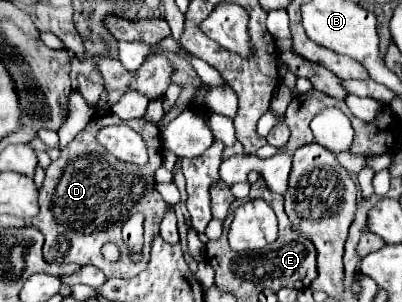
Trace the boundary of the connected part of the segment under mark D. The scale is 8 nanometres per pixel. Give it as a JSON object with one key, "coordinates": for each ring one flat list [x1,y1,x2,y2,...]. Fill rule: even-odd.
{"coordinates":[[100,115,94,117,84,131,80,131,66,149,60,151,60,157,50,163,46,169,46,179,40,189,38,205,40,213,32,219,32,225,38,227,44,237,44,259,48,263,80,263,80,265,96,265,104,271,106,277,134,277,144,267,148,267,148,253,140,263,132,263,124,251,122,227,134,215,142,213,146,219,146,249,150,249,152,239,158,235,158,225,164,217,164,211,170,207,162,195,156,191,154,173,162,165,162,143,158,127,148,123,146,119,120,119,118,115],[106,125,128,125,132,127,148,147,148,163,144,167,136,167,132,163,120,163,114,155,108,155,100,143,96,143,96,131],[104,243,116,243,120,247,120,259,116,263,108,263,102,255]]}

